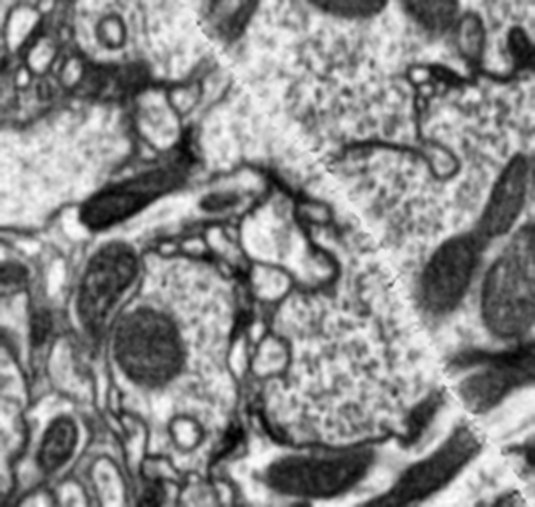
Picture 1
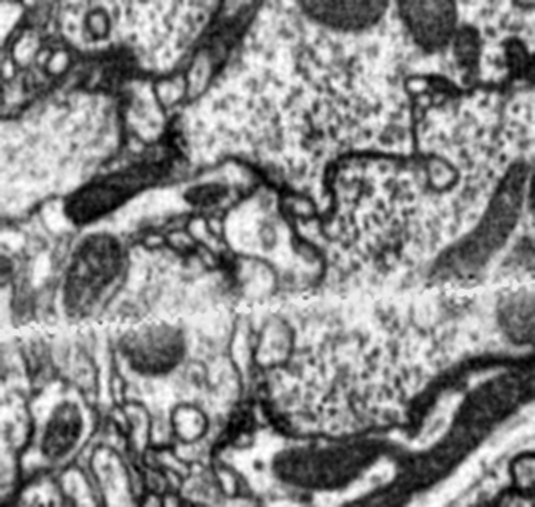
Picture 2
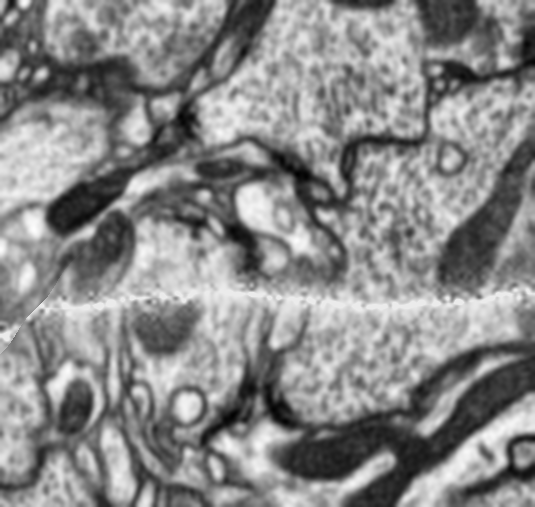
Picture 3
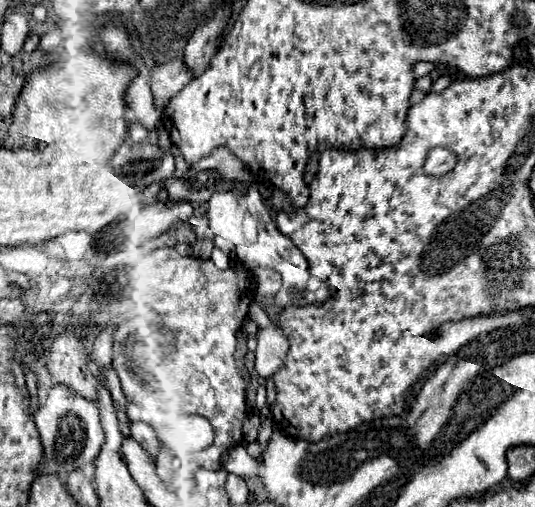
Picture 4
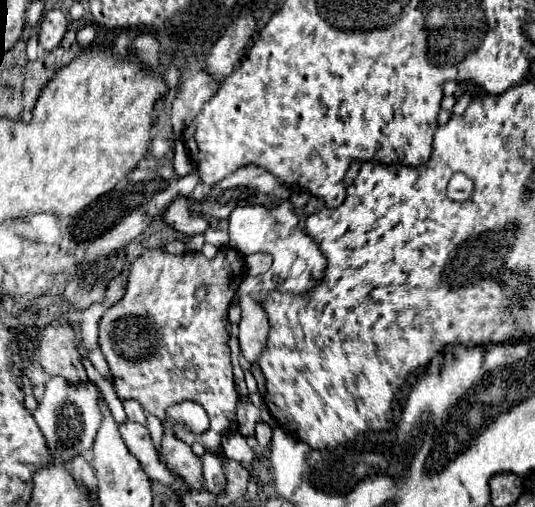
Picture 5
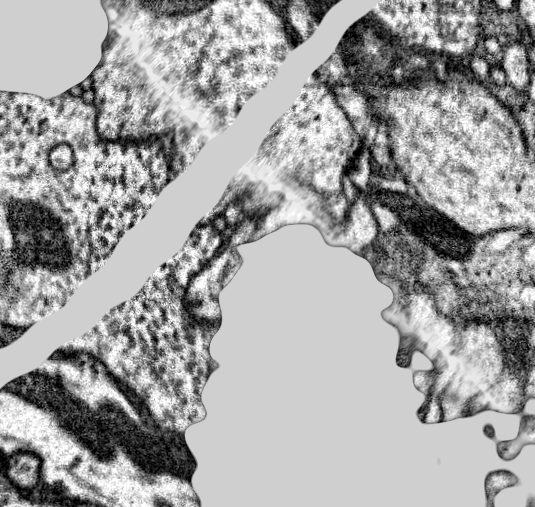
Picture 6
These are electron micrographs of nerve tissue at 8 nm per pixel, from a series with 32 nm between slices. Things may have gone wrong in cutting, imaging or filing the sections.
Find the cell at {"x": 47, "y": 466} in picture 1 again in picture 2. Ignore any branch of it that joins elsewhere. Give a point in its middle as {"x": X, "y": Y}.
{"x": 63, "y": 422}

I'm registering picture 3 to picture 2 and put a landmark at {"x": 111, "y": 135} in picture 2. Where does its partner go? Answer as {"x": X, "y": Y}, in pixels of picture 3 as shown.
{"x": 94, "y": 143}

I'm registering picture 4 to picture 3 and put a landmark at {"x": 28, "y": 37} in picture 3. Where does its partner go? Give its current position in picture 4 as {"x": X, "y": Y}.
{"x": 35, "y": 4}

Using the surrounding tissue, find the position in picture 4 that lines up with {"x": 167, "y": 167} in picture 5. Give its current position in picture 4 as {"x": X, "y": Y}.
{"x": 150, "y": 151}

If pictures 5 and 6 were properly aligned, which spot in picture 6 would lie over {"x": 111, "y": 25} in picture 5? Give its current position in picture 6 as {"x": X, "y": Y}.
{"x": 456, "y": 56}

